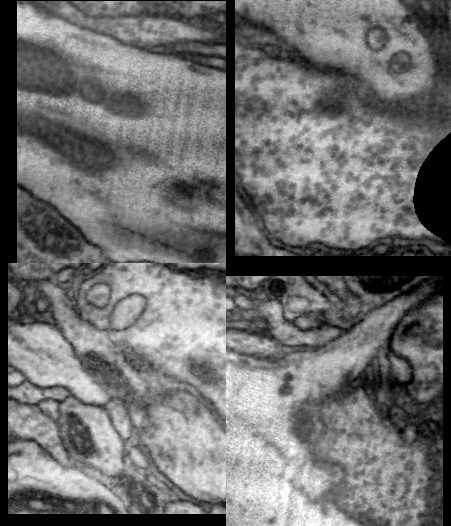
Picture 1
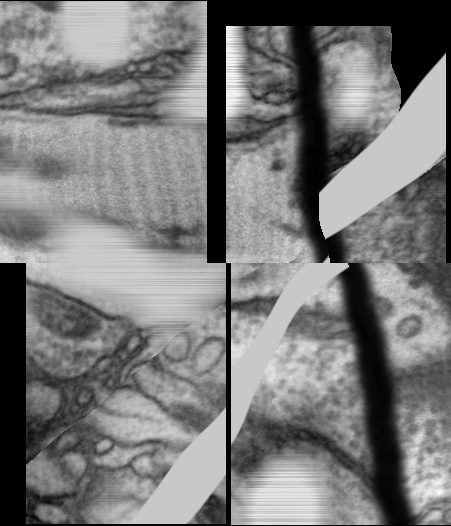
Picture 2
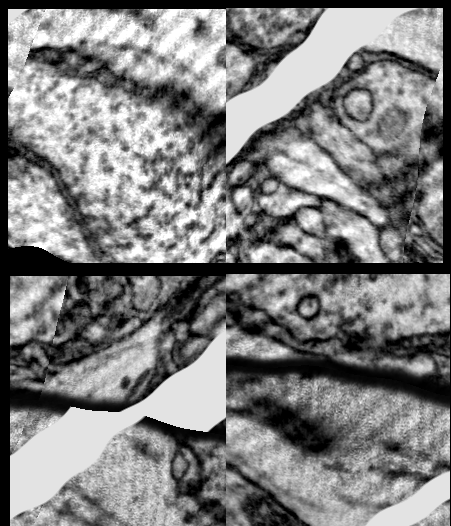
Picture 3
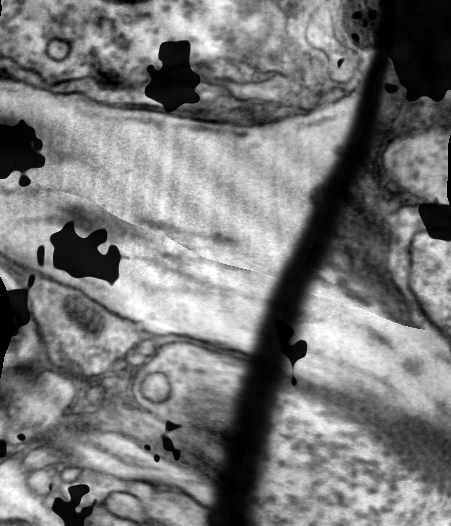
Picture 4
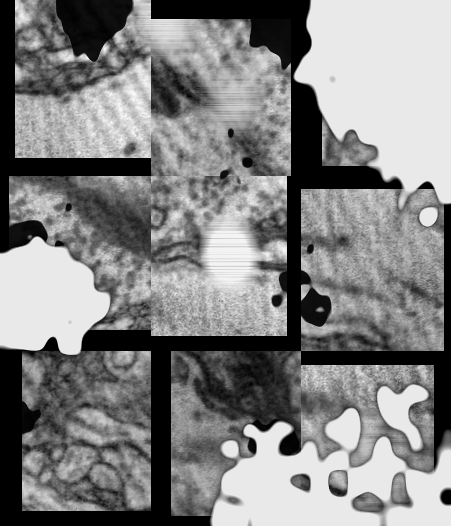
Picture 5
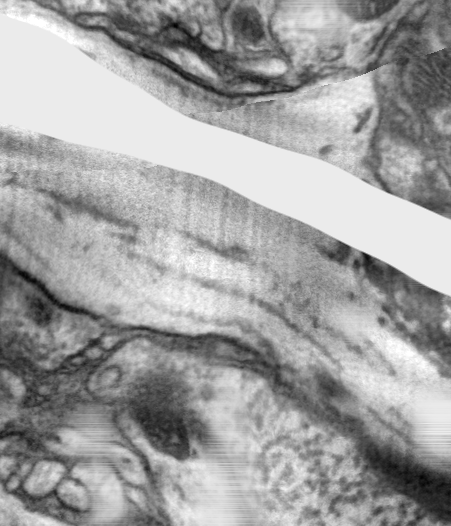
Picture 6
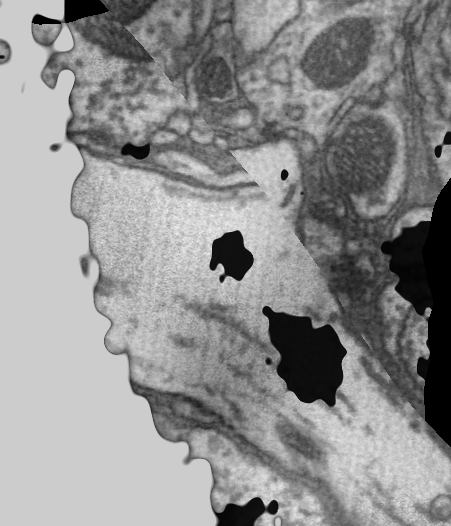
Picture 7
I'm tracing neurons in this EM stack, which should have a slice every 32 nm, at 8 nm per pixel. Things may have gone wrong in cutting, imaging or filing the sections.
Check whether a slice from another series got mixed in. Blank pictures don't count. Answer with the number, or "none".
none

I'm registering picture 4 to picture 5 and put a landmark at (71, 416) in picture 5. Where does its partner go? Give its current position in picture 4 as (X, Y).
(93, 441)

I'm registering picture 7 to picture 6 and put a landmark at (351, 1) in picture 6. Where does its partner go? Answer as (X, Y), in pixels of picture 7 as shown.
(313, 66)

